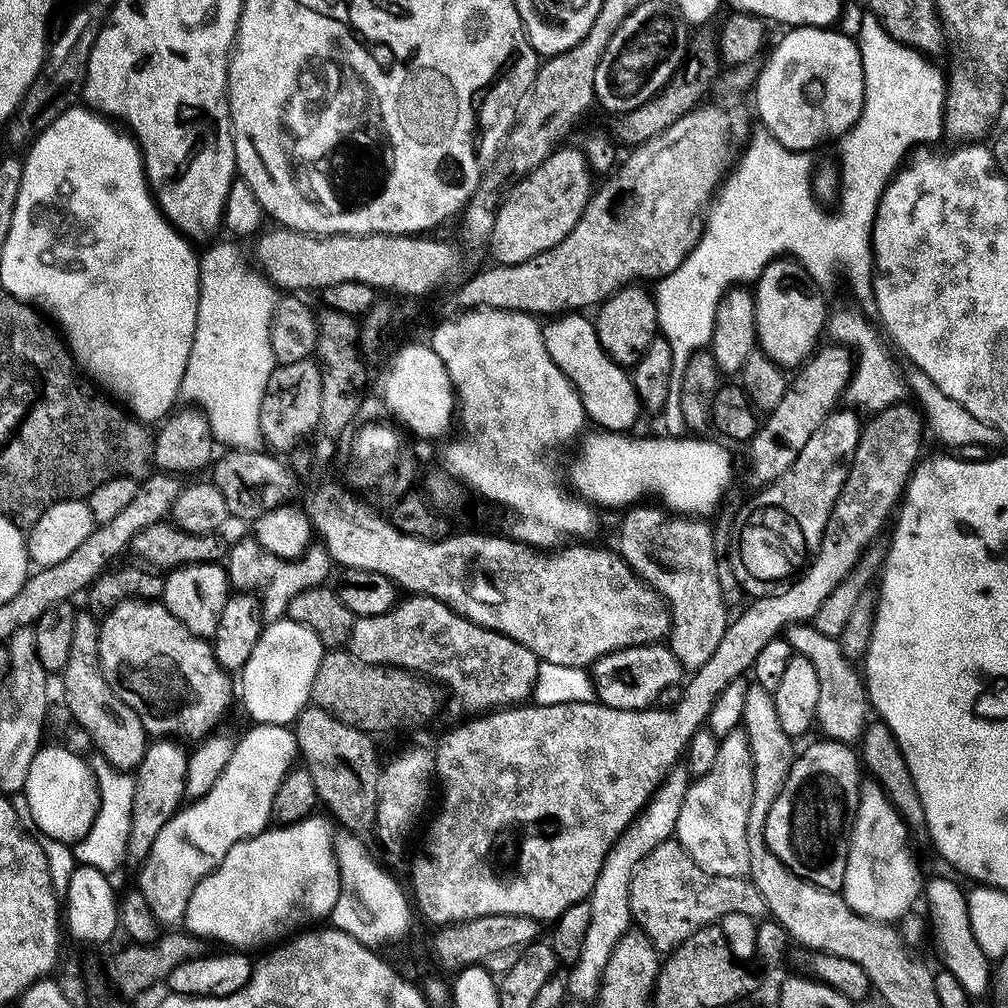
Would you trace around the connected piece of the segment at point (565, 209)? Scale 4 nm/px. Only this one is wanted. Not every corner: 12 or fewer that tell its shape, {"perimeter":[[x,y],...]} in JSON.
{"perimeter":[[557,147],[499,205],[497,263],[554,247],[592,193],[585,153]]}

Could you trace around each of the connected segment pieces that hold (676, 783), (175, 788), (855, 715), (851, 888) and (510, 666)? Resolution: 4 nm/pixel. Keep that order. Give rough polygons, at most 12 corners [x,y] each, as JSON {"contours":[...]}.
{"contours":[[[676,766],[604,860],[567,995],[595,1001],[633,923],[636,869],[673,839],[690,783]],[[156,738],[135,769],[127,863],[185,803],[189,749]],[[815,623],[782,636],[818,670],[815,723],[855,745],[870,723],[868,689],[839,639]],[[861,783],[842,889],[896,922],[921,895],[908,825]],[[440,600],[355,617],[363,664],[441,680],[464,714],[527,701],[522,642]]]}

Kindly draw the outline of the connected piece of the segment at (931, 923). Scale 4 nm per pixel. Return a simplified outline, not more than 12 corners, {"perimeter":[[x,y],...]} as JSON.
{"perimeter":[[925,883],[930,940],[969,996],[985,995],[992,966],[974,939],[967,893]]}

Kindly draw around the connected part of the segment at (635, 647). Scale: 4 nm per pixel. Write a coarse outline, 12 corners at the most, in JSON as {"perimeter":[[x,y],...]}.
{"perimeter":[[667,643],[619,648],[590,665],[599,703],[653,707],[680,680]]}

